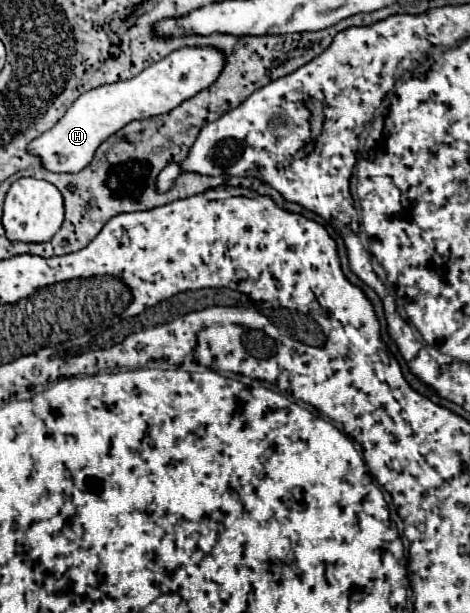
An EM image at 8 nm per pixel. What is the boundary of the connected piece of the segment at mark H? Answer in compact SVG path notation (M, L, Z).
M216 46L178 48L130 80L104 84L84 92L52 130L32 142L30 152L40 156L42 164L52 172L80 172L92 162L96 148L112 134L134 120L166 114L184 100L206 90L218 80L224 64L226 54Z

